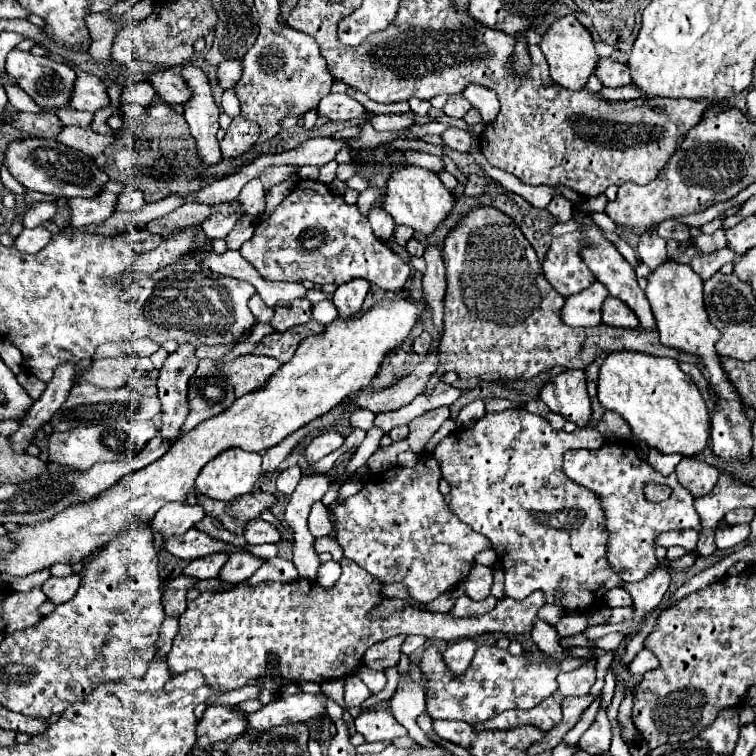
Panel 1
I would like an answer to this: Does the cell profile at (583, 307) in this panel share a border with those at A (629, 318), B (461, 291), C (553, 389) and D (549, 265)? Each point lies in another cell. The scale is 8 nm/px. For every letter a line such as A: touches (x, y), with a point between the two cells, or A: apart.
A: touches (602, 309)
B: touches (572, 325)
C: apart
D: touches (581, 290)

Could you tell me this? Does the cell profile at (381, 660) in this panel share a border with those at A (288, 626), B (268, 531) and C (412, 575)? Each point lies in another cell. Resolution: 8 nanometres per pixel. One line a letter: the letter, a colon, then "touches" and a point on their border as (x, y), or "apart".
A: touches (379, 642)
B: apart
C: apart

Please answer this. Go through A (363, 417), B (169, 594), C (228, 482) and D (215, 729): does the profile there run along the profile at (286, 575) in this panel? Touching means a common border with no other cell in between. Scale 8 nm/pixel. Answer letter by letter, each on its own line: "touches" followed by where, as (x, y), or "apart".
A: apart
B: apart
C: apart
D: apart

